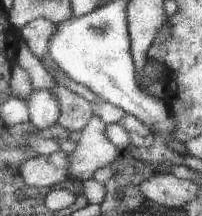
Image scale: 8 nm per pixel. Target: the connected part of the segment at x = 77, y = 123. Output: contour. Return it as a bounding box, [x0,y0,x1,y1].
[51,84,95,131]

